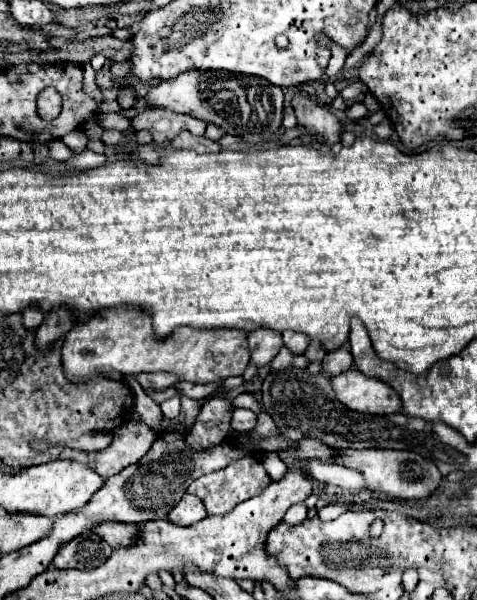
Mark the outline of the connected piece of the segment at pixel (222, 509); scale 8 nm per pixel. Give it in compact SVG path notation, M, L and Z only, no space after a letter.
M246 455L246 457L238 459L238 461L228 463L228 467L224 467L220 471L214 471L214 473L198 477L196 481L190 483L188 493L194 493L196 497L200 497L200 501L204 503L208 515L226 515L240 501L246 501L252 495L258 495L268 485L270 485L270 477L268 477L264 465L260 463L260 459L256 459L252 455Z

